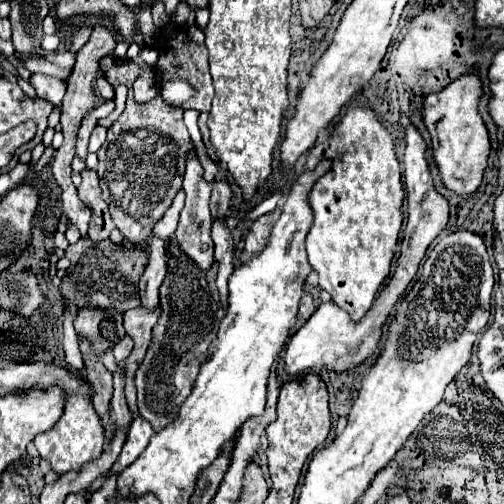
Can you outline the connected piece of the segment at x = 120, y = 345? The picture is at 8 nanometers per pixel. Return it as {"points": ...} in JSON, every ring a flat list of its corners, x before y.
{"points":[[129,334,123,336,123,340,119,340,115,346,113,346,113,356,115,356,115,362,119,366,119,362,123,362,133,350,133,338]]}

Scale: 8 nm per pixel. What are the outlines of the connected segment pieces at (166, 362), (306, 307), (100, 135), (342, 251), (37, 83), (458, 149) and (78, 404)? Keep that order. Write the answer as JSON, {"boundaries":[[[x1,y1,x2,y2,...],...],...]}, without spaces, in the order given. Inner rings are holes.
{"boundaries":[[[169,238,167,254,167,276,161,284,161,316,153,326,147,356,135,376,139,414,151,422,155,432,165,428,177,416,181,402,193,388,201,364,209,356,207,348,219,328,219,306,211,298,211,290,201,268,173,238]],[[305,294,301,298,301,304,299,304,299,314,297,314,297,320,301,324,307,322,307,318,311,316,311,312,315,312,315,304,313,304,313,296,311,294]],[[97,126,97,128,93,130,91,140,89,140,89,152,97,152,97,150,103,146,103,142,105,142,105,134,107,134,107,130,105,130,103,126]],[[349,104,347,112,333,126,325,142,317,142,305,160,305,168,315,168,321,160,331,160,331,168,313,184,309,192,309,204,313,210,313,226,305,238,309,264,319,274,319,286,327,290,337,306,347,310,353,320,361,320,371,308,381,282,391,272,393,250,397,246,401,222,403,222,403,186,401,168,395,156,391,134,377,120,375,112,363,104]],[[31,74,29,84,35,88,37,96,51,100,55,106,59,106,65,96,65,84,63,84,63,80,55,80,55,76]],[[469,72,451,82,441,92,429,94,423,100,421,118,431,134,433,160,439,168,439,176,445,188,455,194,473,194,479,188,491,150,487,128,477,112,479,98,481,98,481,80,477,74]],[[67,396,65,412,59,418,59,422,51,430,35,436,33,444,37,446,41,458,51,462,51,466,57,474,79,470,85,462,91,462,91,460,99,458,101,452,103,452,105,436,103,436,101,418,95,412,93,404,89,400,83,400,83,396]]]}

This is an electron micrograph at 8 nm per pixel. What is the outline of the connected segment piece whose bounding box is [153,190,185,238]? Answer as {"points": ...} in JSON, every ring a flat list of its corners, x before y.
{"points":[[181,190,181,192,175,196,171,208,169,208,169,210,163,214,163,218,155,224,153,236,157,236,157,238,173,236,173,232,175,232,175,228,177,228,177,222,179,222,179,212,181,212,181,208,183,208,183,202,185,202,185,192]]}

